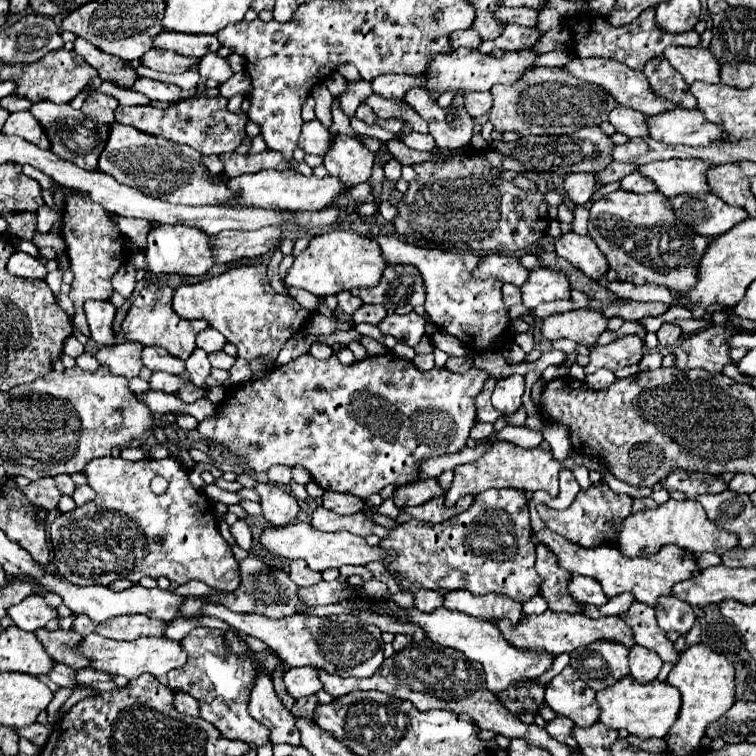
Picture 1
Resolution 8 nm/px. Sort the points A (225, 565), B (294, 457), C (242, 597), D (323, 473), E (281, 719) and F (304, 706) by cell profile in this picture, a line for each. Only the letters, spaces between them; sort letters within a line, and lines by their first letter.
A
B D
C
E
F

